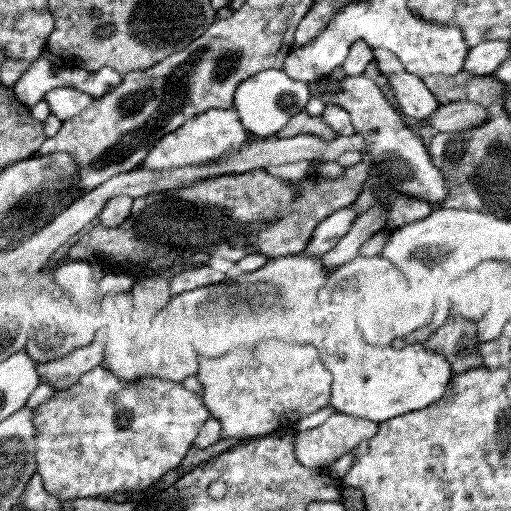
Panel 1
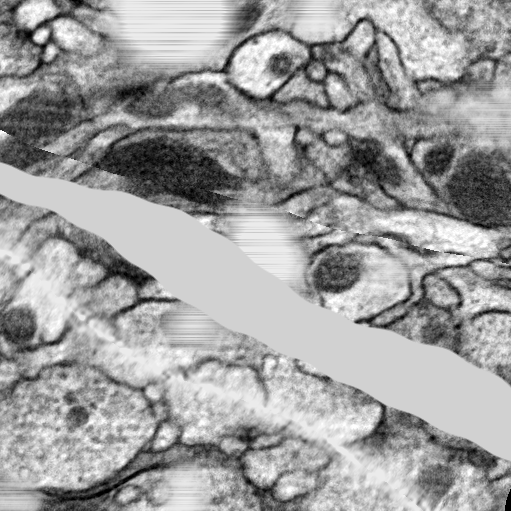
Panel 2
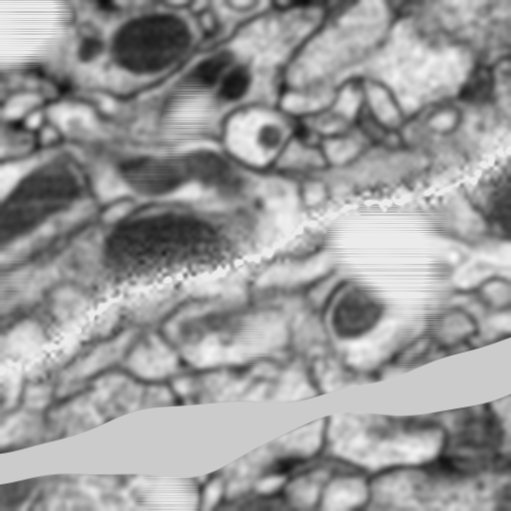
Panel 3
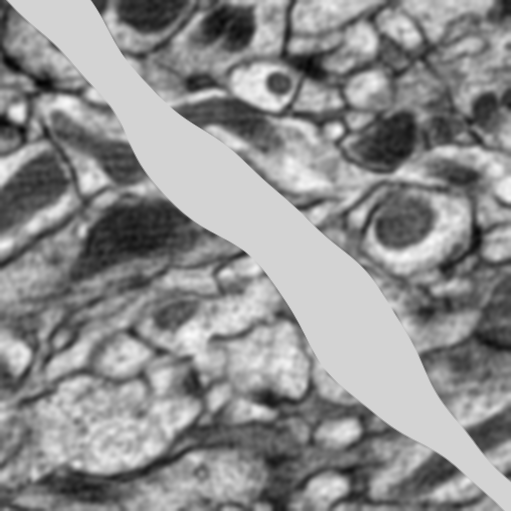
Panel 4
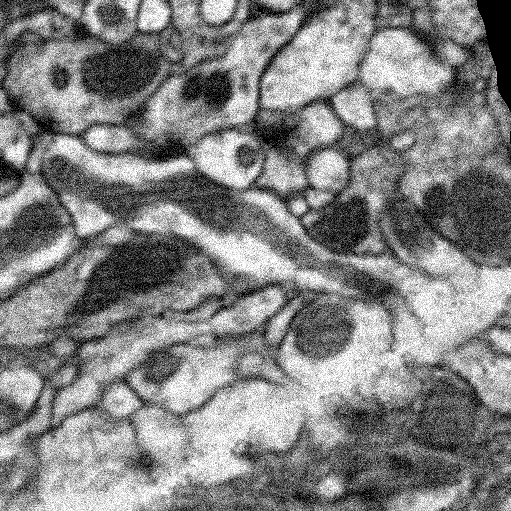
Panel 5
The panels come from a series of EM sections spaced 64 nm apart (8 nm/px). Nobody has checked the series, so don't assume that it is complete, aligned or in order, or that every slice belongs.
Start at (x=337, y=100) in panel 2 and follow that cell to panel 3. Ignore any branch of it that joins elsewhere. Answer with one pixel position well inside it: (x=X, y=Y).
(x=340, y=151)

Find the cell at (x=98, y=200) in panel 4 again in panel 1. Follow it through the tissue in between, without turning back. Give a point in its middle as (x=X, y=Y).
(x=116, y=210)

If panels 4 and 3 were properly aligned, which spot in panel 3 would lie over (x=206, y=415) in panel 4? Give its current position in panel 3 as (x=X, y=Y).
(x=206, y=508)

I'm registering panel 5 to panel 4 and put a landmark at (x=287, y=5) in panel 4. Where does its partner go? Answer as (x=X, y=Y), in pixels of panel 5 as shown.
(x=258, y=75)

